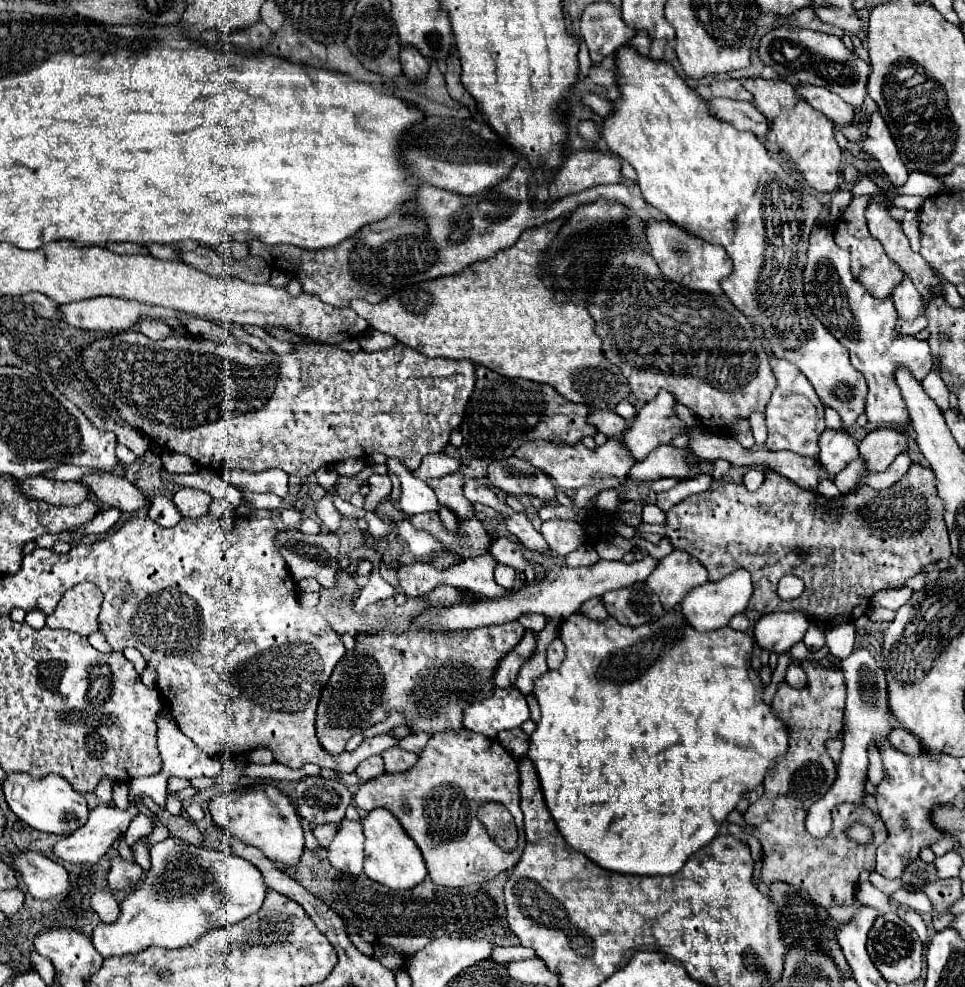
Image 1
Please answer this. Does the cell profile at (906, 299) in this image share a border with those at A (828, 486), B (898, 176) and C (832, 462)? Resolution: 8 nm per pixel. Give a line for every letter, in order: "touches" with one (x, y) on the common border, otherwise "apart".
A: apart
B: apart
C: apart

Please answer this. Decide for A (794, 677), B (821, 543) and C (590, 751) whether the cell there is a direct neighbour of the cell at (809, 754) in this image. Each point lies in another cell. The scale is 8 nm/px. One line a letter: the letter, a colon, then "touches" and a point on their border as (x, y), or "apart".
A: touches (796, 687)
B: apart
C: touches (787, 742)

